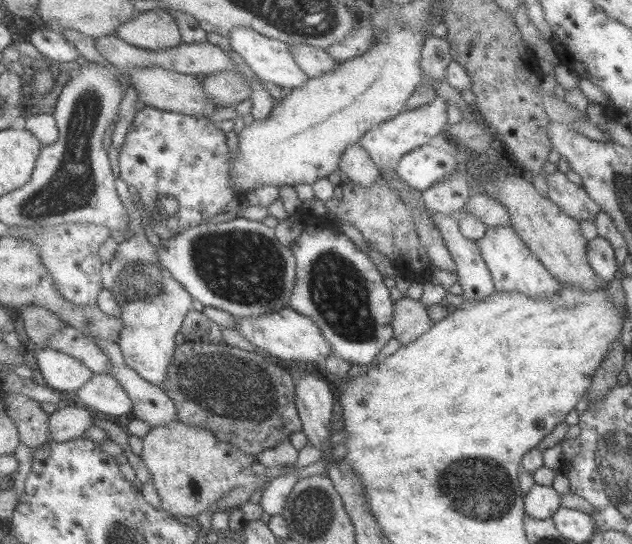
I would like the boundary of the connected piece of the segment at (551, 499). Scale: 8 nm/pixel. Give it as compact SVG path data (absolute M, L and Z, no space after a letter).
M536 483L525 494L524 499L525 513L541 520L552 517L562 503L565 503L552 486Z

